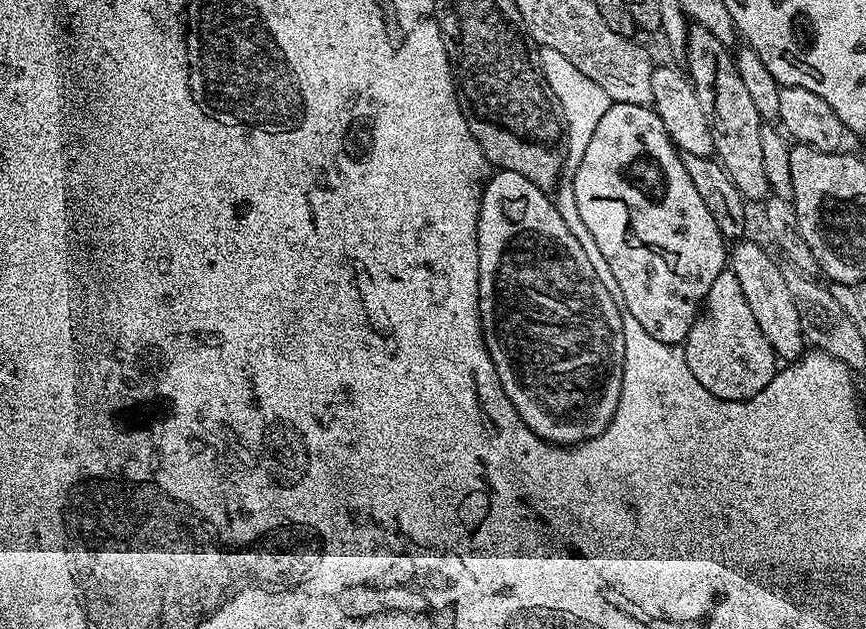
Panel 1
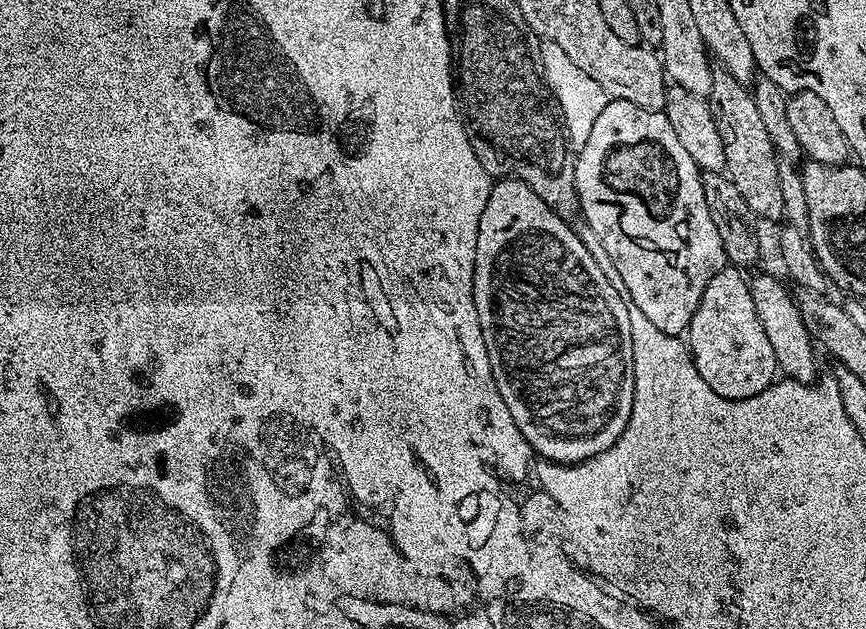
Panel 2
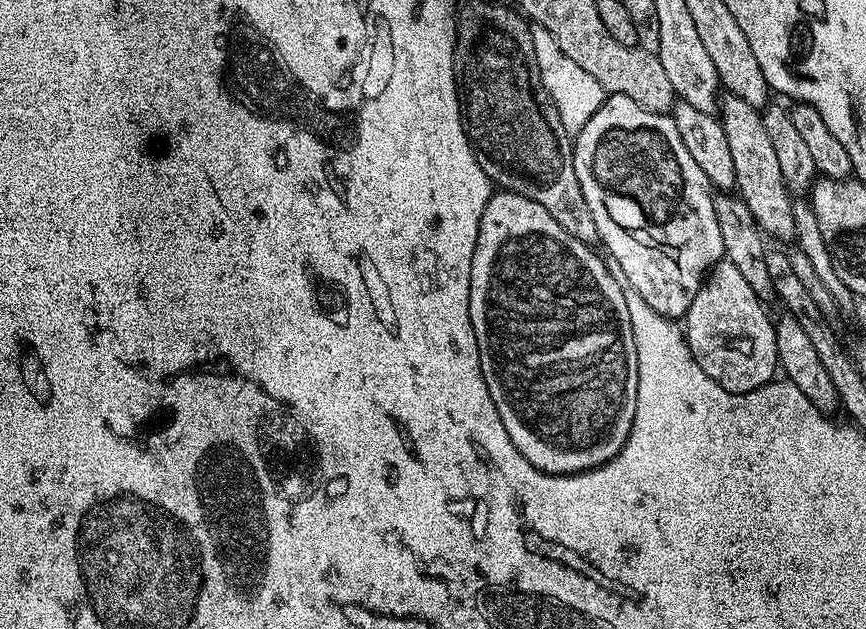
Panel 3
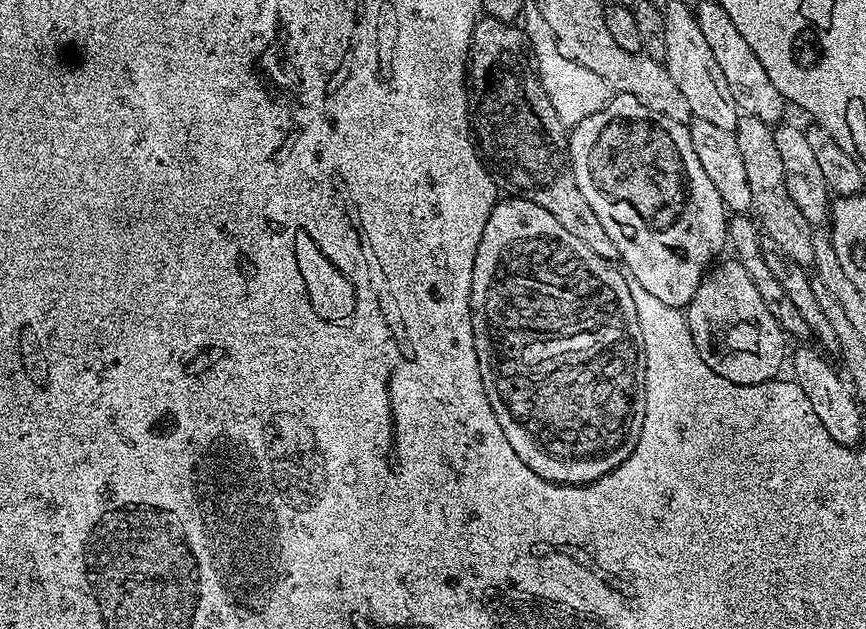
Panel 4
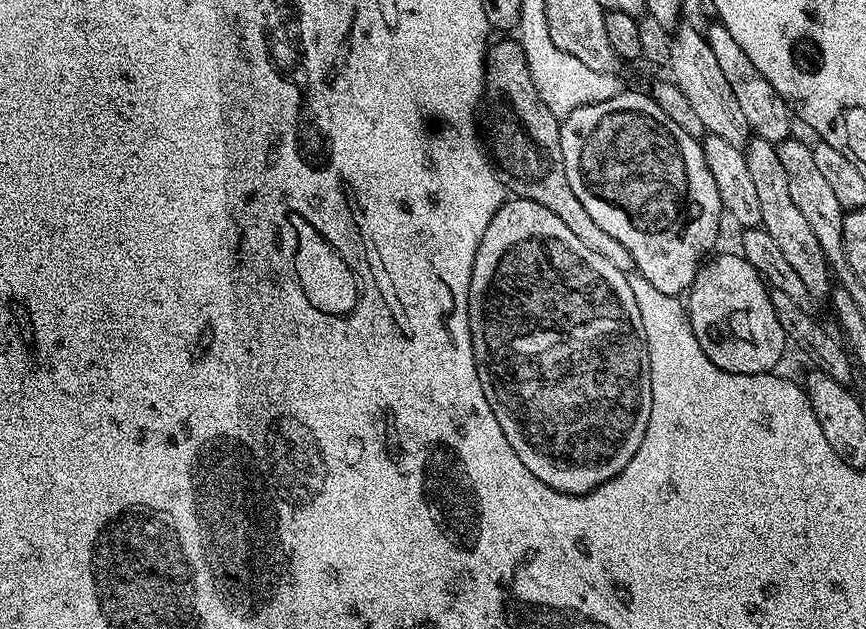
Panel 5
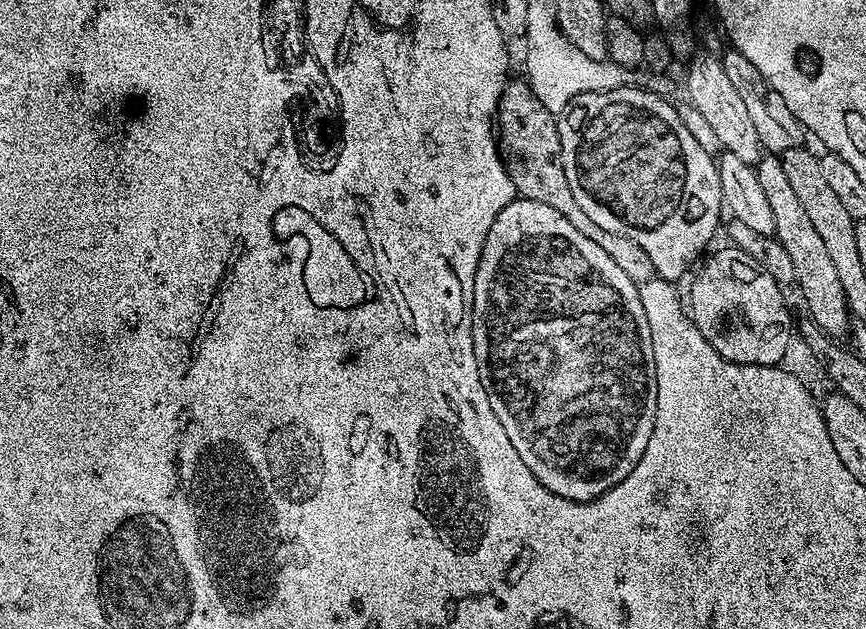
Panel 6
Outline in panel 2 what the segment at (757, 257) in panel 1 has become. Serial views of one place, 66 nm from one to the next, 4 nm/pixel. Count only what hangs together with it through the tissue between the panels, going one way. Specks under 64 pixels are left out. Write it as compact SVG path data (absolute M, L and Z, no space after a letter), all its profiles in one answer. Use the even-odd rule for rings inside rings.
M776 276L751 277L750 283L754 306L758 310L758 322L762 322L762 330L766 330L766 338L770 338L770 346L774 346L774 358L779 371L789 380L812 384L818 376L817 349L814 347L811 334L806 330L806 322L802 322L802 314L796 305L795 295L790 288L788 292L787 286Z

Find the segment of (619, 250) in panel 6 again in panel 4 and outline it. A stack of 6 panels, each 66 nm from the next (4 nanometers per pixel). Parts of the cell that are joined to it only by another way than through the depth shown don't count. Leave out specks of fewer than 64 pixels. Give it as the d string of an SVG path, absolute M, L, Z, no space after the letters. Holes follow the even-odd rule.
M484 14L477 19L474 26L474 34L472 35L472 51L468 57L466 65L466 83L470 89L468 93L468 110L470 113L470 131L478 145L478 151L487 167L490 169L493 177L501 185L504 184L509 188L513 197L521 200L529 200L538 206L542 206L542 210L547 210L549 214L554 214L554 218L559 224L570 234L574 234L574 238L579 238L585 246L590 246L590 250L594 250L594 254L601 256L603 260L609 262L617 259L616 247L614 242L610 242L610 234L606 234L606 230L602 230L602 222L598 222L598 214L594 214L594 210L590 210L590 202L586 202L586 198L582 195L582 190L578 190L578 182L574 182L574 170L572 163L568 157L568 132L566 125L560 121L558 114L554 110L554 106L550 106L550 98L546 94L546 90L540 84L540 73L536 71L534 57L532 55L532 46L528 43L528 38L524 34L523 27L517 26L515 23L507 24L498 18Z

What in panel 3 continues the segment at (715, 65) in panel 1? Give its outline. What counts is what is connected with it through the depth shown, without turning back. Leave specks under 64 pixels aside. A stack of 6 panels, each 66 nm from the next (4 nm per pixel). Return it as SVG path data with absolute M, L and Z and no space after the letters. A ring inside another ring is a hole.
M728 94L720 101L718 116L720 125L726 130L730 155L734 157L735 191L740 199L746 202L746 206L750 206L750 214L754 214L756 224L765 237L795 241L793 197L782 178L778 157L774 155L774 145L766 135L766 126L762 126L761 109L750 106L750 102L742 102L742 98Z

